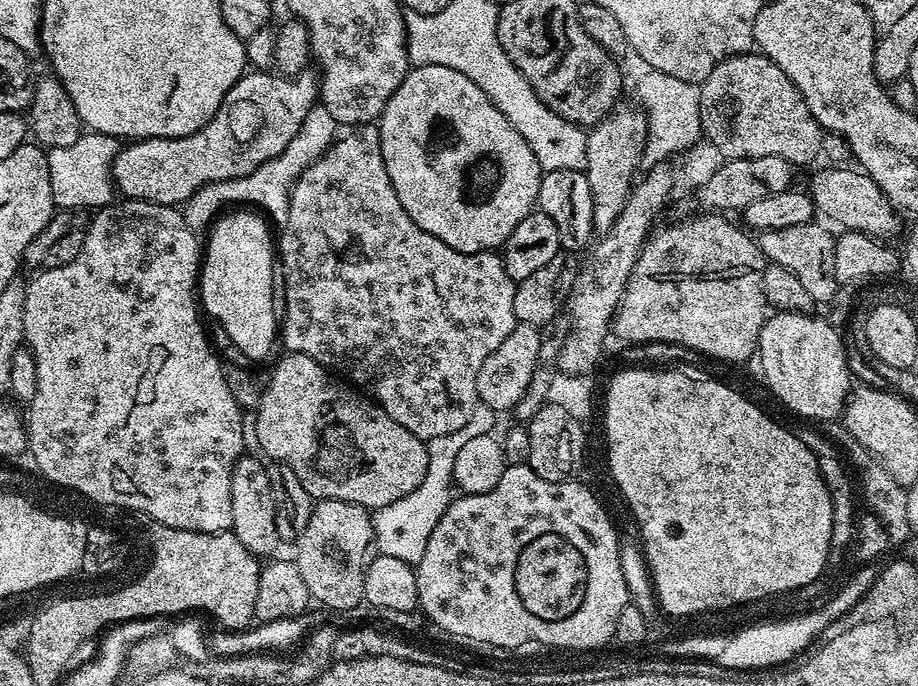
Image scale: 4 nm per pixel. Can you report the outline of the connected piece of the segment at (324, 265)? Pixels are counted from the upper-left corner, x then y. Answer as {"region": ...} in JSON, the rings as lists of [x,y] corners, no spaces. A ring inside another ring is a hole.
{"region":[[[375,123],[359,125],[355,130],[339,137],[327,150],[309,164],[306,171],[296,179],[290,194],[290,214],[282,225],[278,236],[278,264],[284,267],[284,296],[282,292],[282,344],[288,352],[306,354],[314,358],[323,368],[333,373],[341,372],[353,380],[357,389],[365,388],[371,399],[380,408],[394,418],[410,434],[425,442],[438,438],[442,434],[450,434],[466,423],[466,418],[477,406],[476,383],[478,370],[482,370],[482,362],[502,346],[502,341],[510,335],[510,330],[518,323],[514,314],[514,290],[517,281],[506,274],[503,259],[495,251],[459,252],[446,242],[434,238],[434,234],[426,234],[402,210],[402,202],[398,202],[398,194],[394,194],[394,186],[390,182],[390,174],[386,174],[386,166],[380,149],[380,134]]]}

